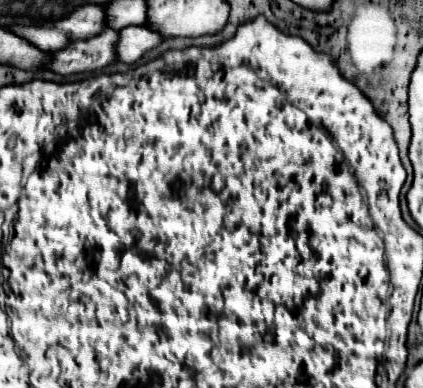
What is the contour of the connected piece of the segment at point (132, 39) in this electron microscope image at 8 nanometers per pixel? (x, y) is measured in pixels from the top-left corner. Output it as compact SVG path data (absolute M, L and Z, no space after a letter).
M134 26L134 28L124 28L120 32L118 44L116 44L116 60L134 64L148 52L150 48L158 46L162 42L162 36L158 38L156 32L150 32L146 26Z

